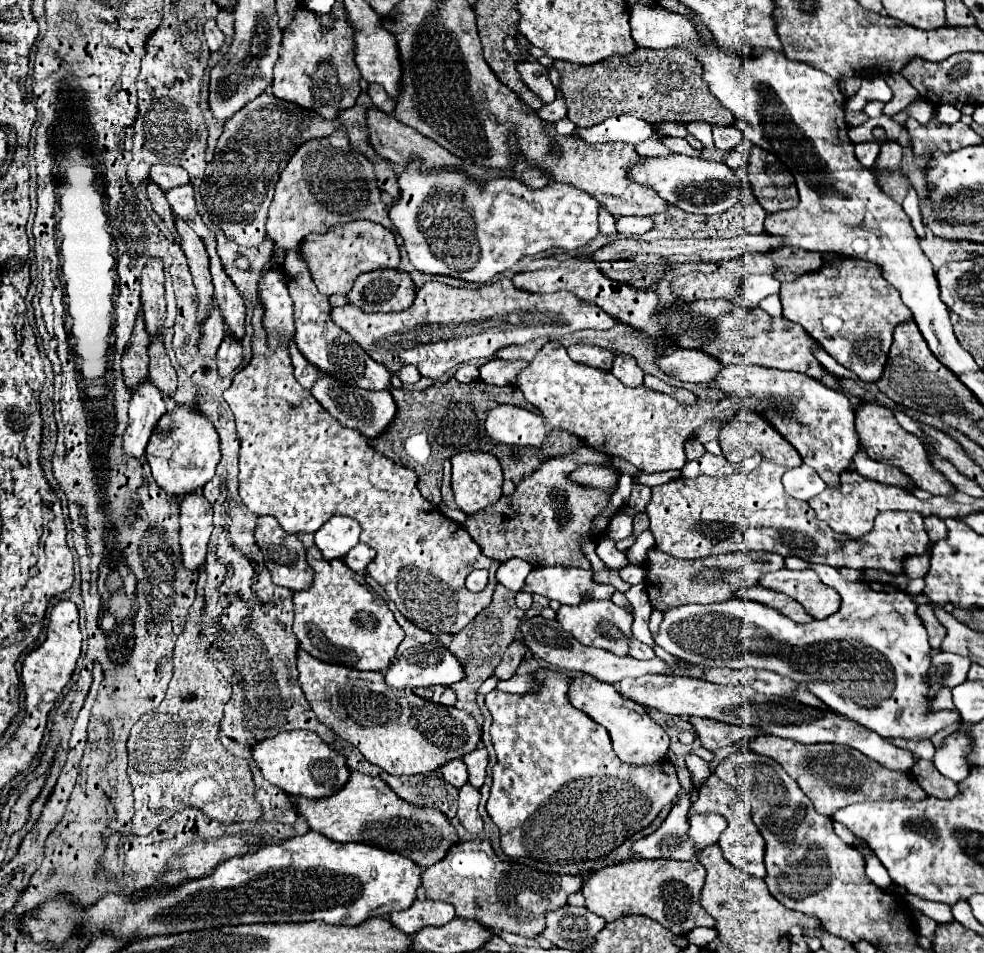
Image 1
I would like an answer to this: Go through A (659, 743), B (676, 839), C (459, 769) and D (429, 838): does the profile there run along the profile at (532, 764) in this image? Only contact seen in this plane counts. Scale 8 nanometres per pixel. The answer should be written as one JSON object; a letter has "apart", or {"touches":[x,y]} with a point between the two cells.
{"A":{"touches":[607,731]},"B":{"touches":[678,797]},"C":"apart","D":"apart"}

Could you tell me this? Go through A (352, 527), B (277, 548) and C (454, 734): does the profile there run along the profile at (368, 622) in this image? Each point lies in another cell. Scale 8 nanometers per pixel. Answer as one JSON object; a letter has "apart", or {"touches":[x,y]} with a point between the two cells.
{"A":{"touches":[322,554]},"B":{"touches":[312,570]},"C":{"touches":[338,664]}}

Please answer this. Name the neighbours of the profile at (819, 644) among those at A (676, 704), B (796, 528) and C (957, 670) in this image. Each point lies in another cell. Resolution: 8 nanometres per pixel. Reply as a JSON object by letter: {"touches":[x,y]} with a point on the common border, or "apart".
{"A":{"touches":[858,722]},"B":{"touches":[810,562]},"C":{"touches":[929,671]}}

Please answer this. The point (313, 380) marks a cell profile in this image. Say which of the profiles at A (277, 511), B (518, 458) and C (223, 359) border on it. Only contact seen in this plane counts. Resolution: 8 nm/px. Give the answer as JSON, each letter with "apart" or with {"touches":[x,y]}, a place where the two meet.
{"A":{"touches":[319,402]},"B":{"touches":[393,420]},"C":"apart"}

